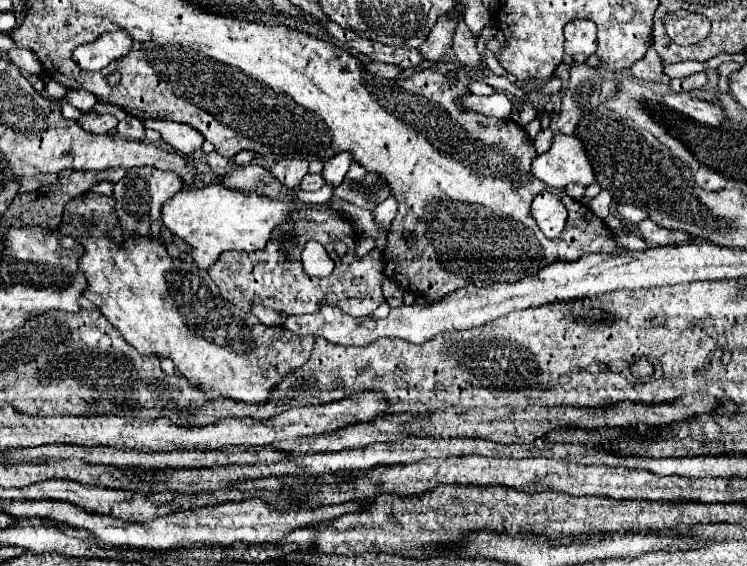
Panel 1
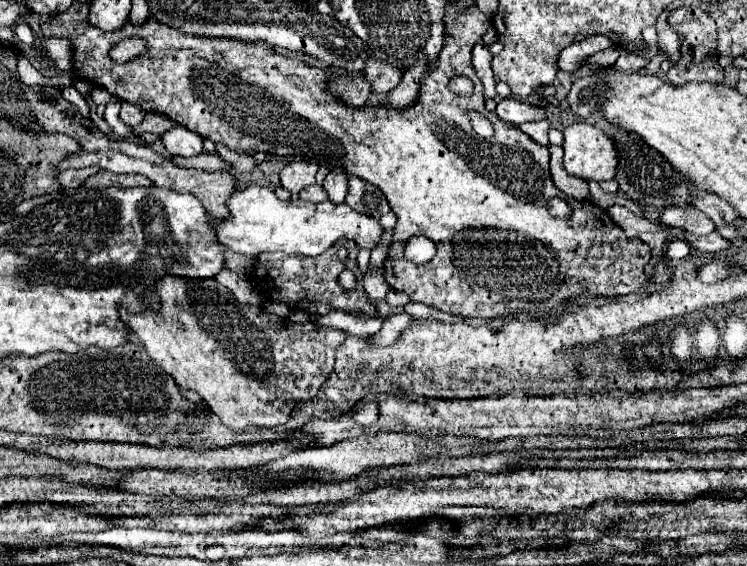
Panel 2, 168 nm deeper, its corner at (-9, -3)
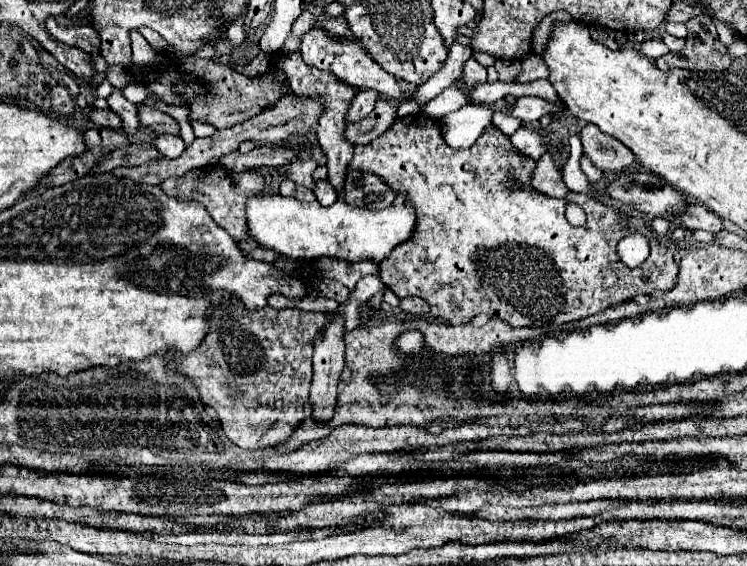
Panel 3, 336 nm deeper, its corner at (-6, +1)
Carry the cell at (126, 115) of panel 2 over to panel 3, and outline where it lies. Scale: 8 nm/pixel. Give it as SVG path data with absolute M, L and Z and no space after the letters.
M135 104L139 122L155 134L179 134L179 124L169 116L145 104Z

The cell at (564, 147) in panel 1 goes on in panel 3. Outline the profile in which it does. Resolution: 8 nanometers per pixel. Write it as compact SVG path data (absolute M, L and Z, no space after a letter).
M593 124L583 126L579 136L583 144L583 154L593 162L595 168L603 172L619 172L635 160L633 152L629 152L625 144L613 140L613 136L605 136L599 128L593 128Z

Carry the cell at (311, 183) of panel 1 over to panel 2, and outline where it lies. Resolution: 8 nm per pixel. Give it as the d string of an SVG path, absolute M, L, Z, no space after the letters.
M312 184L312 186L306 186L298 198L302 200L308 200L308 202L324 202L328 198L328 194L324 194L324 188L318 186L318 184Z

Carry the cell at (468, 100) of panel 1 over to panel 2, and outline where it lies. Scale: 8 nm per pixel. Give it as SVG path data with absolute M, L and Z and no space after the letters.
M504 98L498 102L496 106L496 114L510 124L520 126L522 122L536 122L536 120L544 120L546 112L542 106L534 106L528 102L522 102L518 98Z

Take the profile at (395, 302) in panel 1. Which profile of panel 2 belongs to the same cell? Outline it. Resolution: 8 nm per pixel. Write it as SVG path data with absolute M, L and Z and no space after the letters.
M368 297L368 299L375 306L377 312L386 318L388 318L394 314L402 313L404 311L403 307L392 308L392 307L386 305L384 303L384 300L374 300L369 297Z

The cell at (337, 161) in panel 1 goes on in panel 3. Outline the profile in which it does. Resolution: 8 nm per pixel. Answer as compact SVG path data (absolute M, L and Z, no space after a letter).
M323 178L323 180L319 180L319 182L315 184L315 196L317 196L317 200L319 200L321 204L331 206L331 204L337 200L337 190L331 186L329 178Z

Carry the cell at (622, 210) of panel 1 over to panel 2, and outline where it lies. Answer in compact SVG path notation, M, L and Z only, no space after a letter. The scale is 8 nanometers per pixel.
M680 206L666 208L664 214L660 216L660 220L664 224L668 224L668 226L684 228L684 230L688 230L694 236L702 236L702 234L714 232L714 222L704 212L700 212L694 206L686 206L686 208L680 208Z

